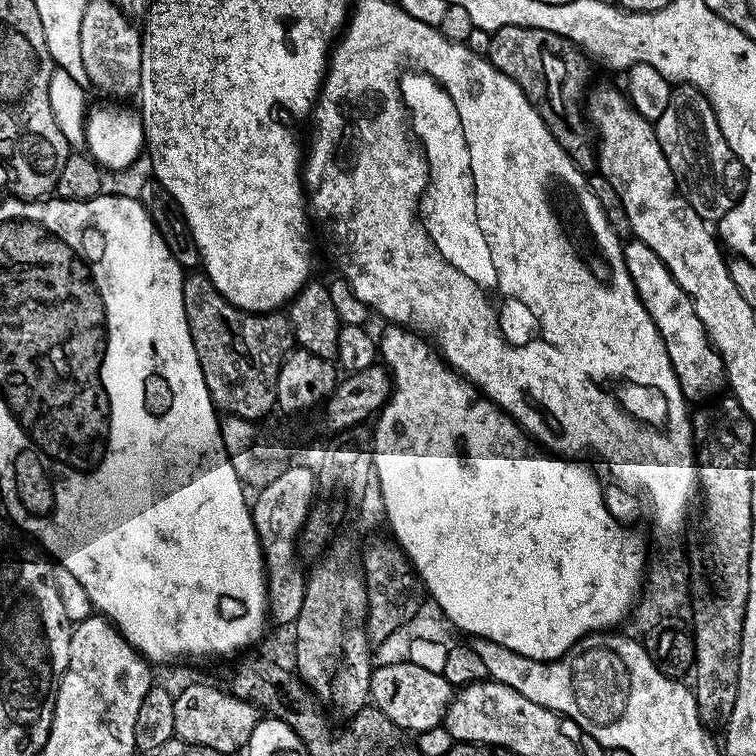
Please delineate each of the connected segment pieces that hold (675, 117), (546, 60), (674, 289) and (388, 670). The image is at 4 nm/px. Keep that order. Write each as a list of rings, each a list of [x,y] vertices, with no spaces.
[[[673,94],[662,116],[654,121],[654,127],[658,142],[662,146],[662,154],[666,154],[666,162],[670,162],[670,170],[674,174],[676,187],[680,189],[680,195],[686,198],[688,205],[698,215],[706,214],[710,210],[710,222],[719,222],[731,210],[734,200],[730,192],[722,192],[722,190],[730,190],[727,183],[716,186],[716,182],[714,182],[714,172],[712,172],[714,156],[710,152],[710,142],[714,142],[714,134],[708,131],[706,122],[702,119],[701,110],[696,106],[692,107],[688,102],[680,103],[679,97]]]
[[[511,24],[492,33],[486,58],[526,94],[534,110],[538,110],[542,122],[546,122],[550,134],[554,134],[558,146],[566,150],[581,172],[595,173],[598,161],[594,136],[586,115],[586,89],[589,87],[592,68],[588,65],[590,60],[586,53],[574,42],[550,30]]]
[[[635,238],[629,239],[624,244],[624,257],[626,270],[630,270],[630,278],[638,290],[638,296],[642,298],[650,318],[654,318],[666,342],[666,350],[670,354],[670,362],[676,371],[685,400],[704,402],[709,398],[719,397],[723,393],[720,391],[725,391],[726,388],[724,363],[720,353],[708,341],[708,335],[694,310],[692,300],[684,293],[682,286],[674,282],[662,258],[658,258],[658,254],[654,254],[654,250],[646,246],[646,242]]]
[[[400,658],[393,664],[373,667],[370,678],[371,703],[390,722],[407,730],[412,734],[433,730],[443,725],[444,715],[452,701],[454,689],[450,682],[446,682],[443,672],[425,670],[422,666],[414,666],[407,658]]]

